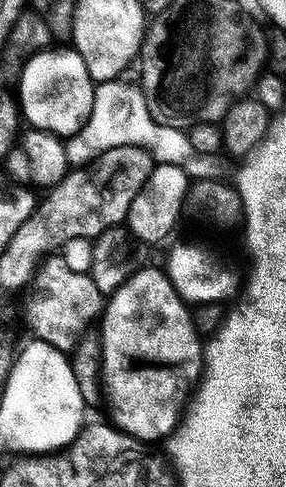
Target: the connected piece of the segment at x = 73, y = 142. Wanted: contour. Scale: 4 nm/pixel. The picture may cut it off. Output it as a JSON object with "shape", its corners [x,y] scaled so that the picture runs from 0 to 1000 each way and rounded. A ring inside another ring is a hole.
{"shape":[[[413,162],[392,168],[346,170],[332,177],[322,232],[311,236],[308,248],[266,275],[241,279],[224,290],[224,298],[227,326],[245,335],[248,345],[280,345],[290,339],[318,337],[360,312],[434,298],[497,300],[528,314],[549,337],[615,337],[636,343],[668,324],[678,326],[685,318],[661,275],[640,263],[559,257],[531,240],[497,187],[479,181],[455,183]],[[420,216],[448,216],[448,228]]]}

